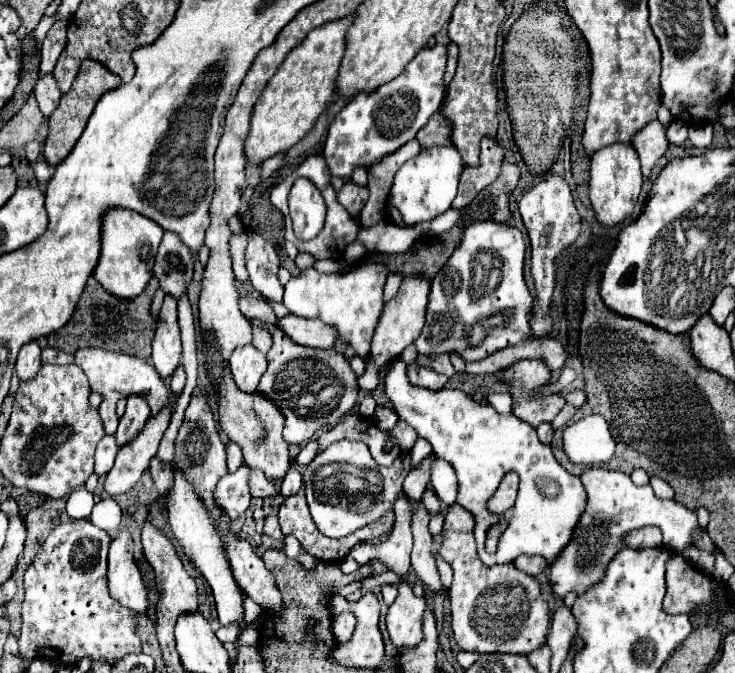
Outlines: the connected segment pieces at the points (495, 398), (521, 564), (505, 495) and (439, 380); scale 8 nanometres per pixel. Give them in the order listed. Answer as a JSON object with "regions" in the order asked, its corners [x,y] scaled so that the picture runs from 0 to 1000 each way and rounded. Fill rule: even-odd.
{"regions":[[[[669,582],[664,585],[664,597],[686,618],[697,615],[697,588],[691,582]]],[[[705,826],[699,832],[699,841],[713,850],[713,853],[721,853],[721,856],[732,856],[743,847],[743,838],[740,838],[740,829],[724,829],[724,826]]],[[[691,701],[691,704],[683,710],[675,734],[672,734],[672,737],[667,740],[667,746],[664,746],[667,761],[680,765],[686,764],[688,758],[694,758],[694,755],[699,752],[702,734],[705,734],[705,704],[702,704],[702,701]]],[[[558,541],[555,544],[555,562],[563,574],[574,574],[574,577],[582,577],[582,579],[599,579],[604,577],[607,571],[607,559],[585,550],[585,547],[577,547],[577,544],[569,544],[569,541]]]]}

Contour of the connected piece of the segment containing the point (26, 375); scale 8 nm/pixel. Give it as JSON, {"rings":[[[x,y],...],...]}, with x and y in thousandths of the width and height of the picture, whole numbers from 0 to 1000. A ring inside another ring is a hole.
{"rings":[[[49,505],[35,508],[24,523],[22,556],[27,565],[44,565],[54,550],[54,514]]]}

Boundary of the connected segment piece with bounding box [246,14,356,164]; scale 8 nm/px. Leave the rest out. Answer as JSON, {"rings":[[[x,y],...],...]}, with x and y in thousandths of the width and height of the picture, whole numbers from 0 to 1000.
{"rings":[[[484,21],[438,36],[389,83],[378,110],[370,113],[359,140],[346,158],[343,187],[335,211],[340,244],[354,244],[373,229],[397,220],[430,184],[433,172],[444,163],[449,146],[457,137],[463,89],[471,77],[471,48],[482,30]]]}

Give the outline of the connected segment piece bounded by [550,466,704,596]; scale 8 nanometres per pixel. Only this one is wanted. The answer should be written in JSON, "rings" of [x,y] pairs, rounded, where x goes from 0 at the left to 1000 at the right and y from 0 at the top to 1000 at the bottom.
{"rings":[[[805,692],[789,704],[789,713],[800,734],[797,764],[792,764],[789,785],[773,808],[773,817],[767,817],[765,829],[759,829],[748,844],[748,865],[759,886],[770,886],[781,877],[792,883],[795,877],[800,877],[800,871],[811,868],[816,862],[816,853],[822,853],[822,841],[838,823],[838,805],[844,805],[844,799],[857,788],[893,782],[903,793],[903,811],[925,823],[944,808],[944,793],[958,790],[958,785],[950,779],[947,761],[925,752],[917,743],[893,740],[884,722],[863,722],[857,707],[846,701]]]}

